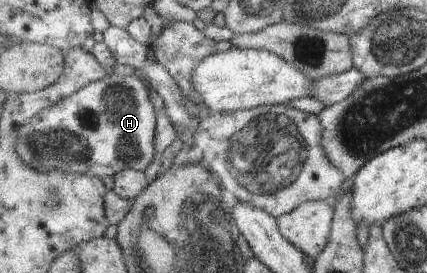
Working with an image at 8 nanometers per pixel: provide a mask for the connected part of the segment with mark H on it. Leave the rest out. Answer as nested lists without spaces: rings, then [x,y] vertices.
[[[110,74],[102,81],[86,86],[72,97],[59,101],[39,113],[27,126],[20,130],[18,153],[33,168],[47,171],[69,171],[71,174],[94,174],[99,178],[115,177],[125,169],[147,171],[147,167],[158,158],[156,149],[155,107],[149,99],[148,87],[137,77],[121,77]]]

